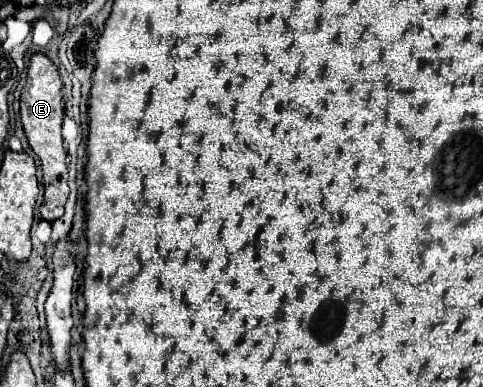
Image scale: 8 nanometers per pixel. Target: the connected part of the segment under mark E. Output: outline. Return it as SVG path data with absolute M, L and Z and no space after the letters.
M35 53L29 63L27 83L21 91L21 121L23 121L25 135L29 139L29 145L37 153L43 169L45 195L41 205L41 217L45 221L55 221L63 215L63 207L69 195L69 187L67 187L69 157L63 151L63 141L61 141L61 123L63 123L61 87L63 87L63 81L59 77L59 67L47 55Z

